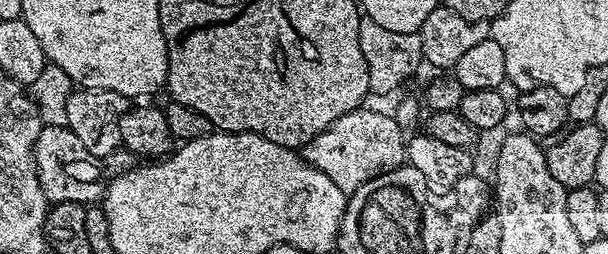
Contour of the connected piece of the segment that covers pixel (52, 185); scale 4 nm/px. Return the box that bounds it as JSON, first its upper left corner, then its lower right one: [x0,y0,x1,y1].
[35,124,105,204]

